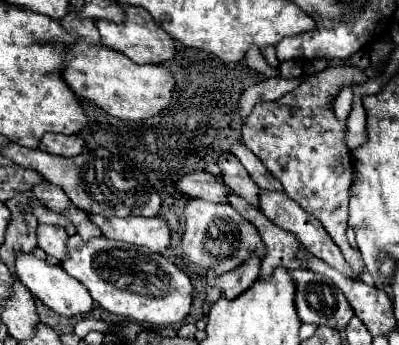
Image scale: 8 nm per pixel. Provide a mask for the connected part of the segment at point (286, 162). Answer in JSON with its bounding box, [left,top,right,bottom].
[242,65,368,275]

